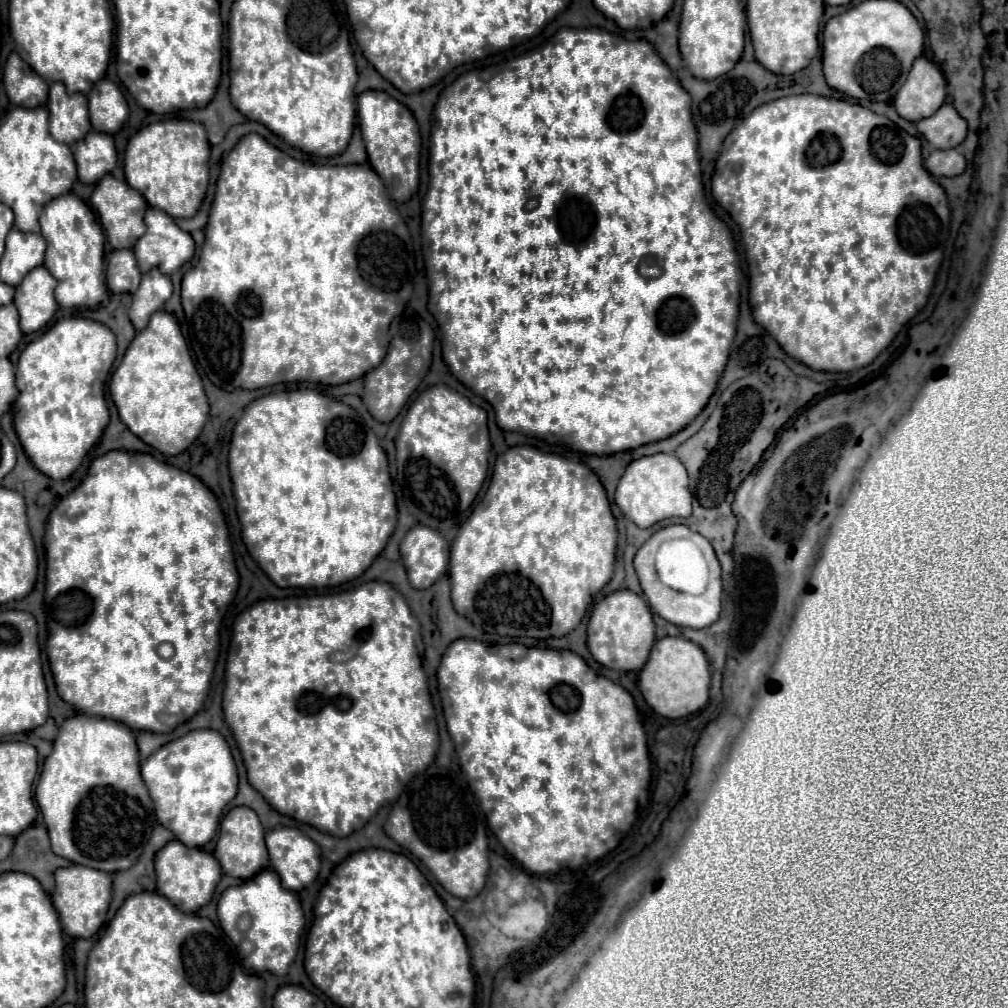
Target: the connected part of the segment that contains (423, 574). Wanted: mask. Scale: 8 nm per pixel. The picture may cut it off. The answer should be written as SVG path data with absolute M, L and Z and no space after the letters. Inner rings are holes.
M415 525L403 537L399 551L409 583L415 589L431 587L447 571L449 543L435 529Z

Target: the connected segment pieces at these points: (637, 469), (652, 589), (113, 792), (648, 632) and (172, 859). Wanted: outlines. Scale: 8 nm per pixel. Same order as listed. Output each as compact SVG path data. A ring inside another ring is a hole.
M657 453L631 461L615 491L615 503L619 505L623 515L643 529L667 517L689 517L692 512L692 500L685 467L671 453Z
M669 525L669 527L663 527L659 531L655 531L637 551L635 559L633 559L633 565L635 565L635 571L637 571L637 577L639 577L639 583L641 583L641 589L651 605L651 609L663 617L665 621L677 625L677 627L691 627L691 629L703 629L703 627L709 627L711 623L715 623L719 619L719 613L721 613L721 593L723 593L723 587L721 587L721 565L713 553L713 547L711 543L701 537L699 533L691 531L687 525ZM679 537L689 537L697 547L701 547L707 563L709 563L709 571L711 571L711 577L709 577L709 585L705 589L703 595L687 595L687 593L679 593L679 591L673 591L669 589L667 585L663 585L655 573L655 551L657 547L667 541L667 539L679 539Z
M77 713L63 721L53 741L53 751L43 763L35 789L35 801L43 813L53 853L73 863L107 873L129 869L139 859L141 849L155 825L153 801L141 781L135 737L127 725L103 717L87 717Z
M629 589L613 591L603 597L591 611L587 625L587 647L593 659L609 669L617 671L639 671L655 641L655 623L647 603Z
M177 839L169 841L163 849L155 853L155 873L157 873L157 891L185 913L195 913L199 911L199 907L209 903L221 879L219 861L211 853L199 847L187 847Z

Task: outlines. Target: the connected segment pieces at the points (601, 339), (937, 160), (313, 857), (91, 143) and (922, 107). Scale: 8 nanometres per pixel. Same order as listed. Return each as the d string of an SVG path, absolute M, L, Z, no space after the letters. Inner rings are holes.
M562 28L553 35L553 39L545 47L541 47L525 57L503 63L501 71L495 73L489 81L483 81L477 71L466 72L459 76L445 89L445 95L439 95L439 101L437 101L435 111L433 111L431 137L433 137L433 149L431 149L431 159L429 159L431 181L429 181L429 191L423 199L423 213L421 213L421 237L423 239L421 241L423 241L423 249L427 253L427 261L431 267L431 271L429 271L429 311L433 313L435 321L443 329L443 359L449 365L453 377L457 377L475 395L483 397L485 401L489 401L493 405L497 423L503 431L521 431L521 433L533 435L550 444L565 446L565 449L581 451L587 455L611 455L611 453L619 453L619 451L637 449L641 445L661 441L661 439L681 431L683 427L687 427L701 413L701 409L707 405L707 401L713 395L717 381L725 369L725 363L729 359L729 349L731 349L731 343L735 337L735 323L737 323L737 315L739 315L740 270L737 253L733 249L733 241L735 241L733 234L727 223L712 208L711 204L716 203L708 200L708 196L712 196L712 194L706 193L707 179L704 179L706 172L700 166L699 131L697 131L691 115L691 97L679 85L679 79L671 73L671 69L661 61L661 57L653 49L653 45L645 39L629 41L601 28ZM645 255L653 255L653 257L657 257L659 263L661 261L665 263L665 265L661 265L661 269L663 269L661 277L647 279L647 277L639 275L637 263Z
M957 149L933 151L925 159L925 169L933 177L957 177L965 171L965 157Z
M275 827L265 835L265 843L269 849L269 859L277 875L281 877L281 885L289 891L301 891L309 885L319 873L319 847L299 829L295 827Z
M89 131L75 143L75 163L81 183L97 183L103 175L111 173L117 163L117 151L109 133Z
M919 57L911 67L905 85L897 91L895 109L903 119L913 123L931 117L945 101L945 87L947 83L939 67L933 61Z

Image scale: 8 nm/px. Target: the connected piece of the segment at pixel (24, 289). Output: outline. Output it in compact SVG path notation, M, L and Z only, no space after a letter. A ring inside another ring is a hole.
M43 267L31 269L21 285L15 289L15 305L19 309L19 325L23 333L33 333L43 329L53 313L57 311L57 301L53 289L57 279Z

